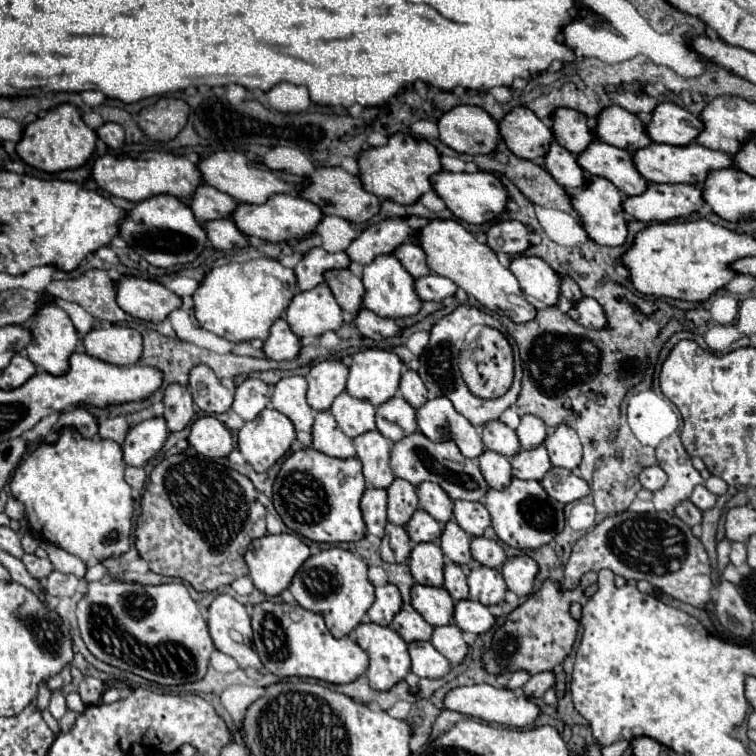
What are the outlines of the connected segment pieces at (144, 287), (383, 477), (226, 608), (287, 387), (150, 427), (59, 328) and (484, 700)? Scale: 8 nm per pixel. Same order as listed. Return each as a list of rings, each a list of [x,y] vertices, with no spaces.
[[[124,278],[116,282],[116,288],[118,306],[130,316],[146,322],[158,324],[166,320],[172,310],[178,310],[182,306],[180,296],[160,282],[144,278]]]
[[[374,430],[356,436],[354,448],[364,466],[366,488],[388,488],[394,482],[394,474],[388,464],[392,442]]]
[[[220,594],[208,608],[208,628],[216,648],[246,668],[260,670],[262,662],[252,644],[252,626],[246,608],[228,594]]]
[[[286,376],[274,386],[272,406],[290,418],[296,430],[310,432],[314,424],[314,410],[306,402],[308,384],[302,376]]]
[[[164,418],[144,420],[138,426],[130,428],[126,442],[122,446],[124,462],[128,466],[144,466],[162,450],[168,434],[170,430],[166,428]]]
[[[44,304],[40,310],[38,310],[38,316],[34,318],[36,322],[30,324],[30,330],[32,330],[32,342],[28,344],[26,352],[28,352],[28,358],[40,366],[44,372],[52,374],[52,376],[62,376],[68,372],[70,364],[68,364],[68,358],[74,354],[80,338],[78,338],[78,332],[70,320],[70,316],[58,306],[58,304]]]
[[[476,684],[476,686],[460,686],[460,688],[454,688],[454,690],[450,690],[446,694],[444,706],[448,710],[456,710],[456,712],[462,712],[466,716],[480,718],[484,722],[496,722],[496,724],[512,726],[512,728],[526,728],[526,726],[534,724],[534,720],[542,714],[540,706],[534,704],[532,700],[528,700],[522,690],[518,694],[514,690],[494,688],[490,684]]]

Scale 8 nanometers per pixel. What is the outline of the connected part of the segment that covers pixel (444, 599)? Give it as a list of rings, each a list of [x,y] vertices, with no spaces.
[[[416,584],[412,588],[412,606],[434,628],[452,624],[454,602],[452,602],[450,594],[446,592],[446,588]]]

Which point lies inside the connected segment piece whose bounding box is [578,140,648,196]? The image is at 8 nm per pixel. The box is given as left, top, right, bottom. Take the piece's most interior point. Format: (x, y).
(599, 159)

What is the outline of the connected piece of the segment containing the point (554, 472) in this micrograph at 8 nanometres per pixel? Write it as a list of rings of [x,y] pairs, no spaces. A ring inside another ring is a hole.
[[[552,468],[544,476],[542,486],[546,488],[550,498],[554,498],[562,504],[582,500],[584,496],[590,494],[590,486],[580,476],[576,476],[574,472],[566,470],[566,468]]]

